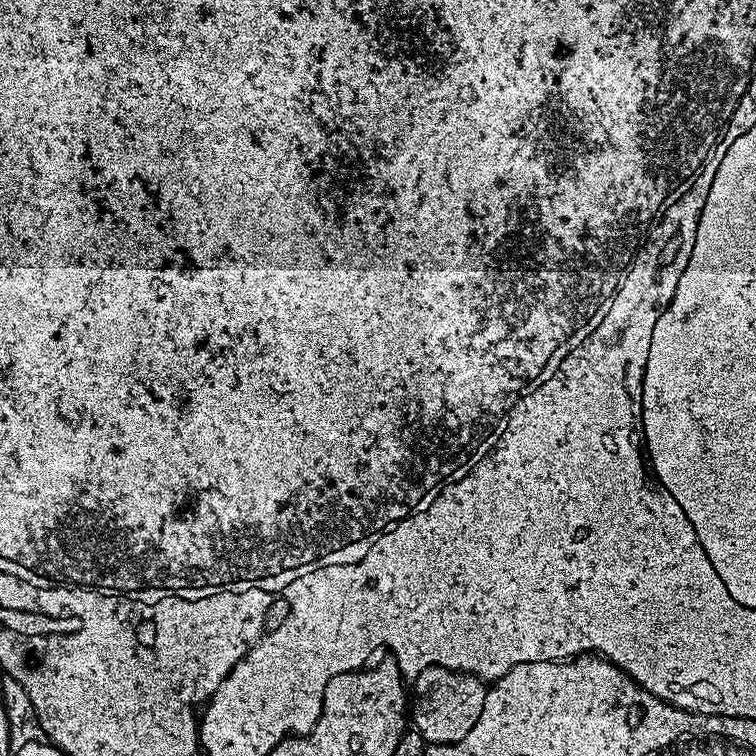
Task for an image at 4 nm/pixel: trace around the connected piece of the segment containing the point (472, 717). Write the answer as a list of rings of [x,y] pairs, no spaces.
[[[430,666],[422,670],[410,684],[410,724],[418,734],[422,734],[425,745],[453,744],[478,722],[482,706],[486,702],[488,688],[485,681],[468,672],[455,672],[442,666]]]

